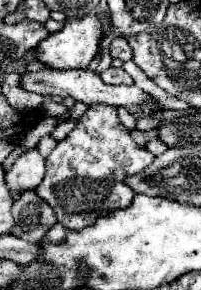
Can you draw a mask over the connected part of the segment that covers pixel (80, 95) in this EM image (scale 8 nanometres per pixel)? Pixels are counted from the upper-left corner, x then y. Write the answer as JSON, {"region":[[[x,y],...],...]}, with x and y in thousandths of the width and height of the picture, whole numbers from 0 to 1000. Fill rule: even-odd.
{"region":[[[204,241],[204,248],[134,248],[104,269],[104,290],[124,310],[144,317],[184,317],[184,324],[294,324],[313,338],[363,331],[393,352],[423,359],[542,359],[542,366],[612,366],[642,379],[642,393],[662,407],[721,407],[751,400],[751,386],[771,372],[811,372],[801,352],[781,338],[761,338],[672,293],[532,293],[493,255],[453,248],[453,241]]]}

